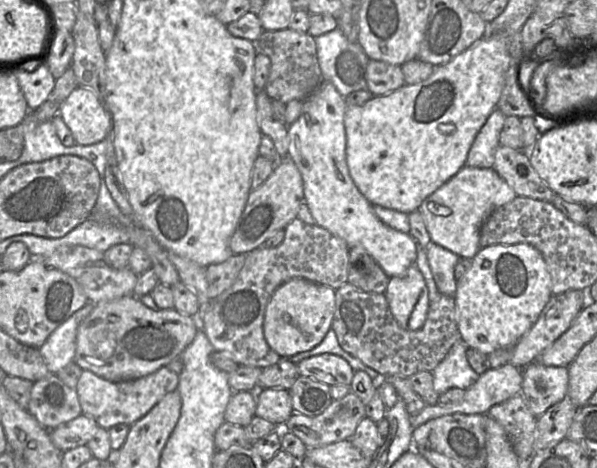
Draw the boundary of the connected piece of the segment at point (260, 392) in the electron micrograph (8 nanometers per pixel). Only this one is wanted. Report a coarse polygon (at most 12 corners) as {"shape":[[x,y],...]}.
{"shape":[[256,390],[255,415],[278,428],[294,413],[289,390]]}

